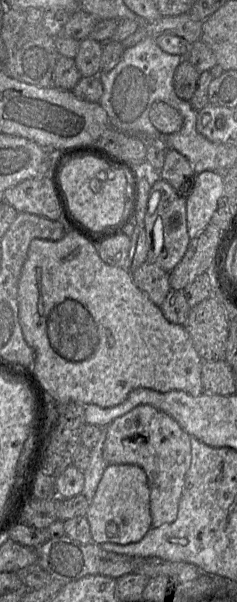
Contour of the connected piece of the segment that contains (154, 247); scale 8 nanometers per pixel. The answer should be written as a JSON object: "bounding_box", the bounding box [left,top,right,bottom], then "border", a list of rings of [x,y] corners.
{"bounding_box":[144,176,191,272],"border":[[[153,176],[144,227],[147,237],[147,261],[170,272],[183,258],[191,240],[187,231],[186,198],[179,196],[168,182],[158,176]]]}

